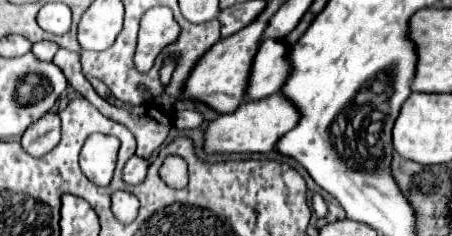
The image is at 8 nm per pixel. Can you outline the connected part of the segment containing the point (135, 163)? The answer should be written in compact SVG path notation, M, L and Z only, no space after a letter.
M131 156L123 168L123 180L127 184L139 184L145 180L149 168L149 160L141 160L141 156Z

